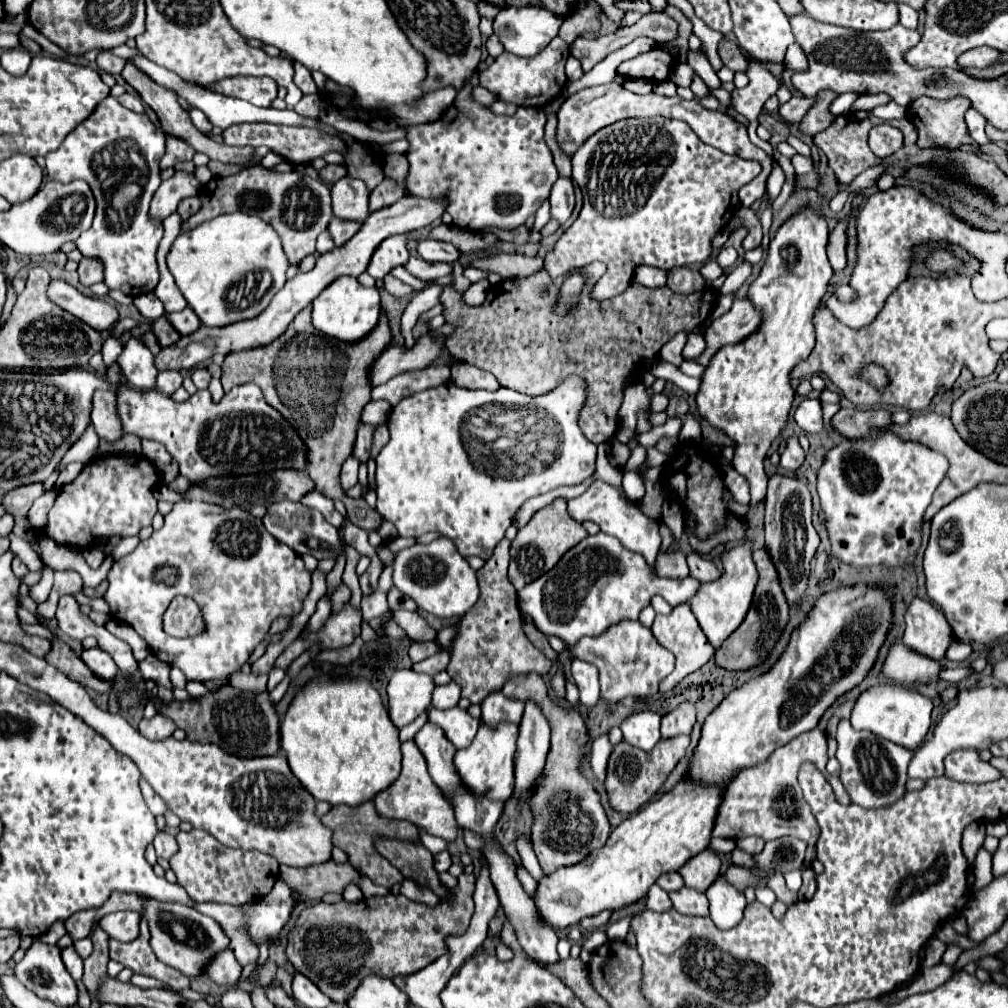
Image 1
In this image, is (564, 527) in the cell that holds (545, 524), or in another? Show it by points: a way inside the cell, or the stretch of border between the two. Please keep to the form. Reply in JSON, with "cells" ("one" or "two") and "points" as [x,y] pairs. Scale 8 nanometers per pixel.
{"cells":"one","points":[[553,534]]}

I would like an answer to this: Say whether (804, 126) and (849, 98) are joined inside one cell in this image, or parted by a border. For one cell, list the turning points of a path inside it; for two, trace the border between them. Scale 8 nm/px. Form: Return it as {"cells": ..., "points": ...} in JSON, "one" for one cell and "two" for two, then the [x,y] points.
{"cells":"two","points":[[834,117],[834,115],[830,113],[829,107],[830,104],[838,96]]}

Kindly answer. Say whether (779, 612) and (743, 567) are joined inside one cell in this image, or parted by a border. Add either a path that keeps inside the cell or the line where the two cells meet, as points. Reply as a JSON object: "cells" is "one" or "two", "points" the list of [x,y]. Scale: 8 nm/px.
{"cells":"two","points":[[716,650],[743,623],[750,609],[758,581],[758,571],[752,558],[753,551]]}

